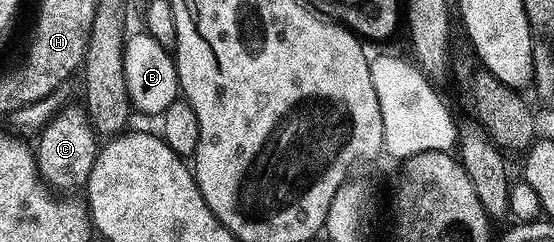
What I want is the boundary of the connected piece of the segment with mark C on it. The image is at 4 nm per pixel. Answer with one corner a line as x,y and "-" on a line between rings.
65,106
54,116
46,128
41,129
36,137
37,171
50,188
69,194
72,193
69,192
72,188
84,189
98,151
99,138
89,124
89,116
85,113
84,107
69,108
69,106

